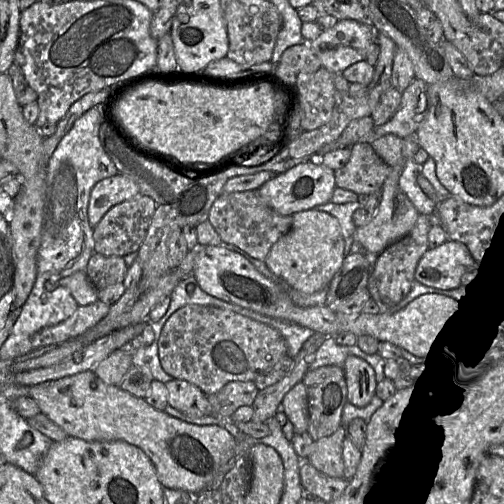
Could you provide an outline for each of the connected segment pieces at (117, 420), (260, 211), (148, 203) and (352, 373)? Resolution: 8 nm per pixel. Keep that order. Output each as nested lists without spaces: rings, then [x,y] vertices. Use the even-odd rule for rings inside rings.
[[[92,370],[83,371],[59,380],[41,383],[29,388],[27,393],[39,406],[42,414],[61,427],[68,437],[86,441],[122,440],[140,448],[153,463],[158,480],[164,488],[184,490],[196,495],[208,488],[217,469],[233,455],[237,439],[222,426],[196,425],[168,415],[150,406],[118,385],[107,385]]]
[[[258,190],[221,194],[213,203],[208,220],[223,242],[237,246],[260,261],[265,261],[271,247],[293,225],[293,216],[276,213],[264,202]]]
[[[143,195],[113,206],[93,228],[95,253],[108,257],[124,257],[130,253],[137,253],[146,237],[156,207],[153,199]]]
[[[348,356],[344,362],[347,401],[357,407],[367,406],[373,399],[377,380],[374,369],[357,356]]]

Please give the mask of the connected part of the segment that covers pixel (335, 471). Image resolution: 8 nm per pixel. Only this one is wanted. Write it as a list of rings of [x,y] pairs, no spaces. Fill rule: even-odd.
[[[340,426],[332,435],[314,441],[313,451],[308,461],[321,473],[332,478],[344,477],[344,463],[342,458],[343,441],[347,429]]]

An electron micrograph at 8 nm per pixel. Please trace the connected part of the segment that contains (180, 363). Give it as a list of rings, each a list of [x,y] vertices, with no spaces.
[[[188,304],[164,323],[158,339],[161,367],[173,379],[186,380],[206,395],[231,381],[254,381],[287,355],[287,342],[275,328],[228,309]]]

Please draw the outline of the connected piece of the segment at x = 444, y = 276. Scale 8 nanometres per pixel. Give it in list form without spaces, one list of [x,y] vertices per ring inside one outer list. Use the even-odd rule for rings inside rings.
[[[447,239],[424,253],[417,264],[414,279],[422,285],[447,290],[456,287],[459,275],[470,269],[465,246]]]

